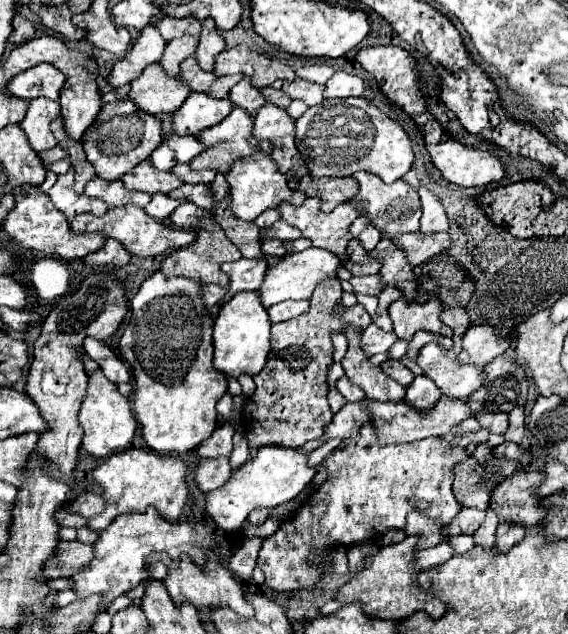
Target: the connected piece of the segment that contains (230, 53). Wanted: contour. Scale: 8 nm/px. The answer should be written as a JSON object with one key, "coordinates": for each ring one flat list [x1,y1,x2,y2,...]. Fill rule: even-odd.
{"coordinates":[[236,45,232,49,224,49,214,63,214,75,216,77,224,77,224,75,234,75,234,73,242,73,246,77,250,77,252,85,256,89,262,87,270,87,276,79,288,79,292,81,294,69,270,59,262,53,256,53,252,49,248,49,246,45]]}

